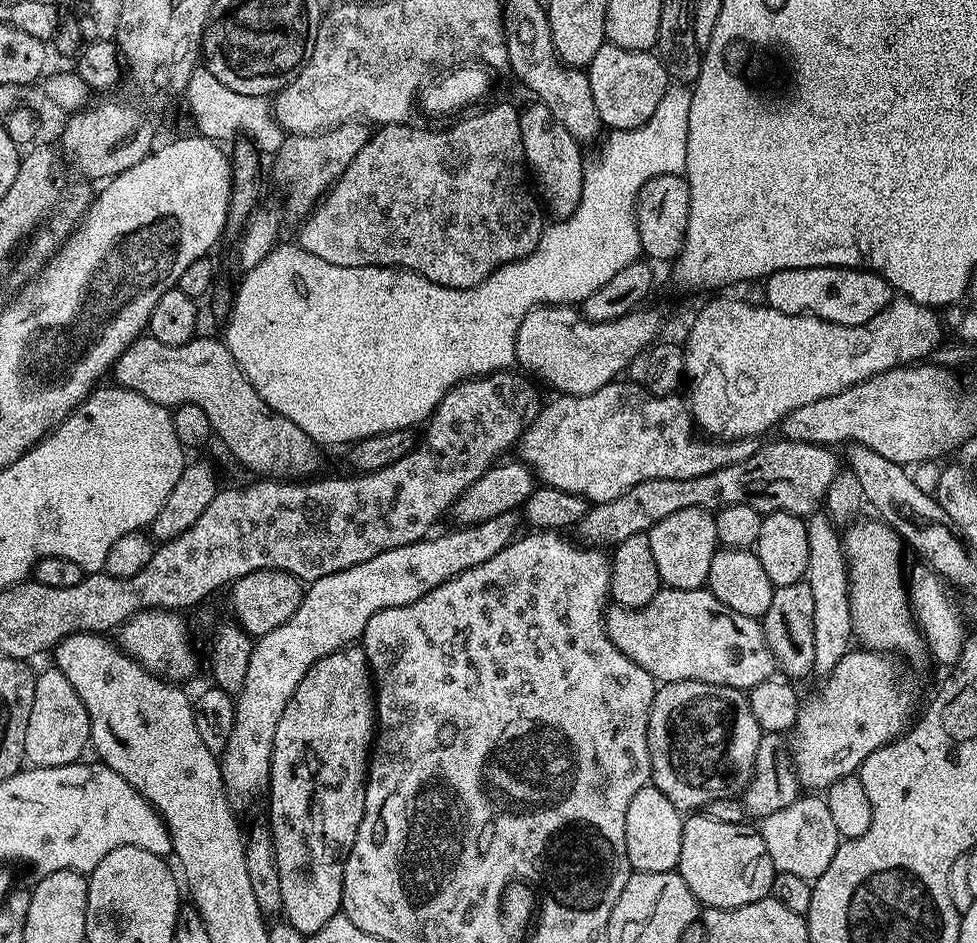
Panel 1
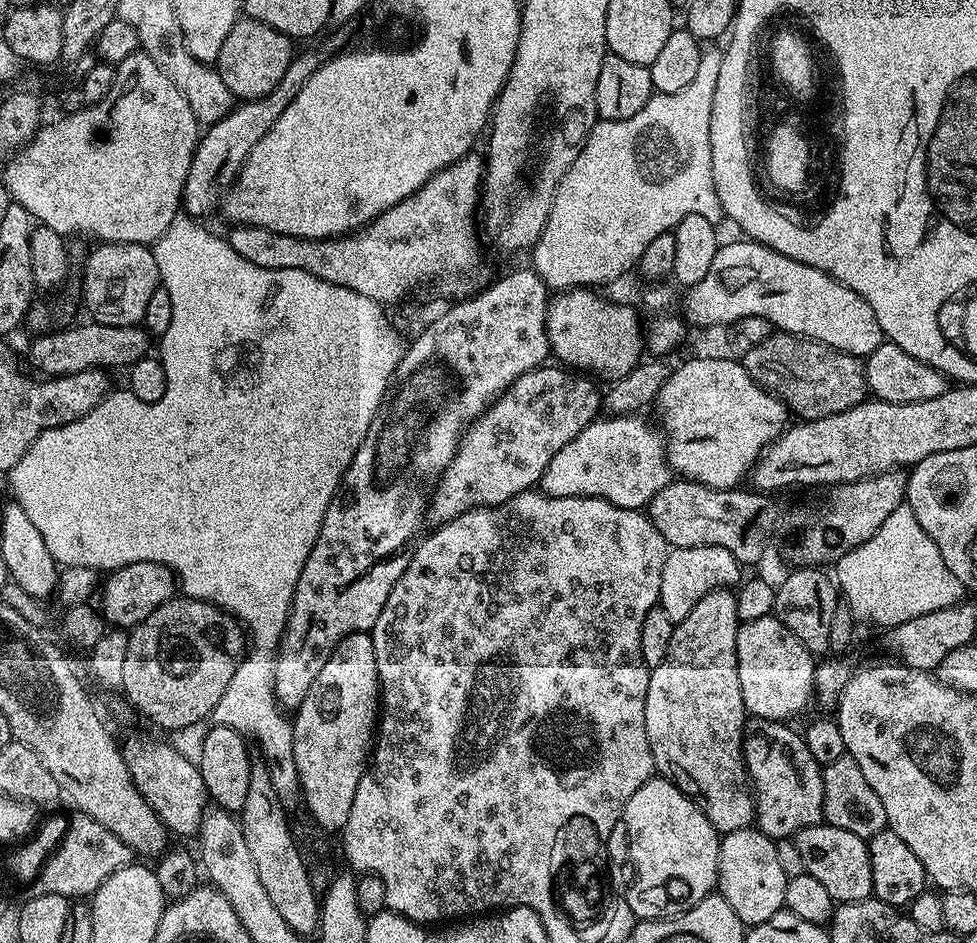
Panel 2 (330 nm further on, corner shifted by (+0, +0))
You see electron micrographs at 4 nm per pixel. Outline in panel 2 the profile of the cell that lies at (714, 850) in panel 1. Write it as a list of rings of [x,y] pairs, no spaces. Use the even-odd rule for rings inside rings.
[[[755,826],[725,832],[720,838],[718,854],[718,878],[716,888],[719,895],[730,902],[730,910],[738,914],[746,926],[766,922],[784,908],[784,895],[788,875],[778,863],[777,841]]]

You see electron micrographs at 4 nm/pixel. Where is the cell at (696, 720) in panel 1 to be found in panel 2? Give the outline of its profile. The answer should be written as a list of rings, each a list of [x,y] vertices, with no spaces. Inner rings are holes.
[[[749,719],[744,733],[744,765],[748,767],[748,778],[756,797],[755,827],[779,842],[795,837],[798,830],[824,820],[824,773],[822,765],[806,746],[803,735],[792,726],[779,720]]]

